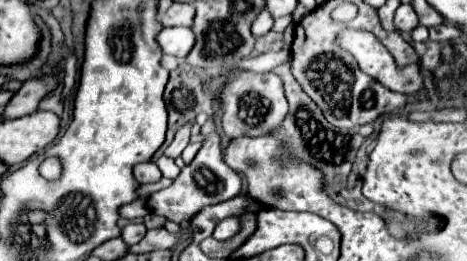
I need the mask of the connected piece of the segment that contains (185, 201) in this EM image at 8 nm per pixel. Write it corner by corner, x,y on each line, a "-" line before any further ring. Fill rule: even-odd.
208,119
208,123
202,127
202,135
206,135
206,141
204,141
202,149
198,151
198,155
194,157
194,161
180,171
180,175
174,179
174,183
170,187
152,193
146,199
148,209
152,213
164,215
166,219
180,223
184,219
192,219
206,205
216,205
216,203
234,199
242,193
242,177
236,171
232,171
222,159
220,135
216,131
214,119

